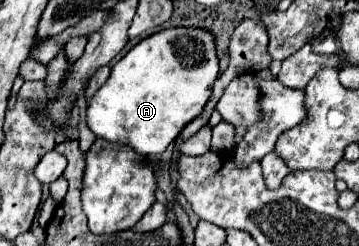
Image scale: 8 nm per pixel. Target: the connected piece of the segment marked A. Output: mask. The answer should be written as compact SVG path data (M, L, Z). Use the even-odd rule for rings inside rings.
M186 26L160 30L144 40L140 40L124 58L120 58L112 66L110 78L96 92L96 96L92 98L92 102L88 106L88 126L98 138L130 144L136 152L140 152L144 156L162 154L176 140L176 136L182 132L182 128L204 112L204 106L212 96L212 86L214 86L218 74L220 74L220 66L218 66L216 40L210 30L186 28ZM179 37L188 37L196 44L199 43L198 52L202 56L202 62L198 66L184 66L182 60L176 56L176 50L172 48L172 44Z

